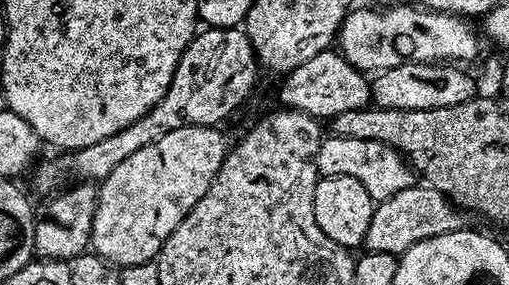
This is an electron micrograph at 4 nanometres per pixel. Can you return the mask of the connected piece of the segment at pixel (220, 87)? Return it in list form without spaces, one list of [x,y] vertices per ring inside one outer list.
[[[239,27],[200,30],[185,53],[181,53],[181,61],[177,61],[177,69],[173,73],[173,81],[169,81],[169,89],[165,89],[165,97],[161,97],[161,101],[145,113],[145,117],[133,121],[133,125],[121,129],[121,133],[113,133],[113,137],[97,141],[97,145],[85,145],[85,149],[80,151],[59,153],[56,159],[36,162],[31,183],[43,197],[50,197],[68,186],[70,175],[75,181],[102,181],[113,173],[113,169],[117,169],[117,165],[121,165],[121,161],[125,161],[125,157],[137,153],[137,149],[145,149],[145,145],[153,141],[161,141],[161,137],[165,137],[165,133],[173,133],[173,129],[219,127],[250,97],[259,71],[261,64],[255,57],[246,30]]]

